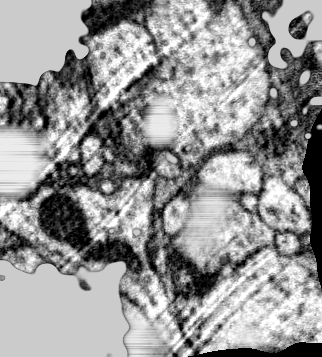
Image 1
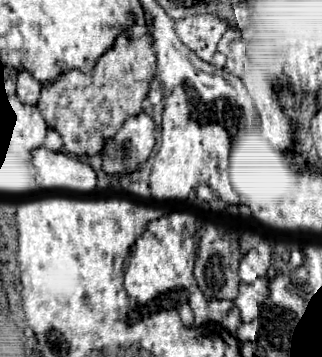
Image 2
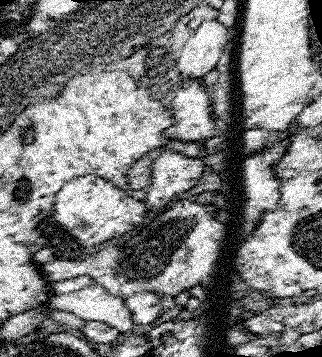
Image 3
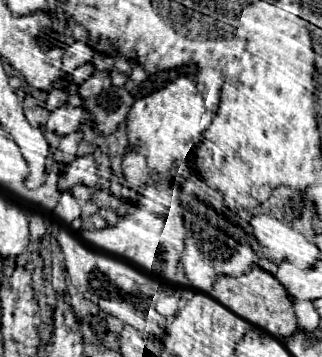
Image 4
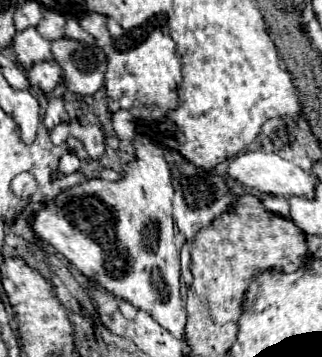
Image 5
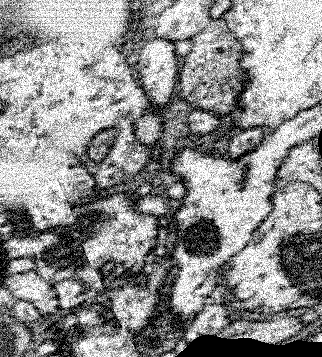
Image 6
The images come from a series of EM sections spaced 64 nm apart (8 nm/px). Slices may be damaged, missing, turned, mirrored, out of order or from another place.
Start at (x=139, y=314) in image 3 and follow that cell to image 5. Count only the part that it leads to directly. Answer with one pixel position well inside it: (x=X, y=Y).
(x=45, y=77)

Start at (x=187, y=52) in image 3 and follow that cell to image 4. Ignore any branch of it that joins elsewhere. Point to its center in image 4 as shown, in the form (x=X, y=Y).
(x=321, y=281)

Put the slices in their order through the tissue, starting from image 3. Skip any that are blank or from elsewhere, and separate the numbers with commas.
3, 6, 1, 2, 5, 4

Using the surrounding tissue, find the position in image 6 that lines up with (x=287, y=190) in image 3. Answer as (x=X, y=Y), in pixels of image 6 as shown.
(x=277, y=197)

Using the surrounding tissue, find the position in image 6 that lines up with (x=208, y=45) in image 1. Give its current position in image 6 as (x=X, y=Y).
(x=23, y=92)

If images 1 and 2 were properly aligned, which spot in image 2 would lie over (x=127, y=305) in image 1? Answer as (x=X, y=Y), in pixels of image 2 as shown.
(x=200, y=54)

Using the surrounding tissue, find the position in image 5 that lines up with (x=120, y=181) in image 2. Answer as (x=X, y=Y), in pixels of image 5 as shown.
(x=197, y=176)

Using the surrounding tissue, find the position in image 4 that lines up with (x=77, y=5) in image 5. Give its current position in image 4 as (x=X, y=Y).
(x=115, y=48)

